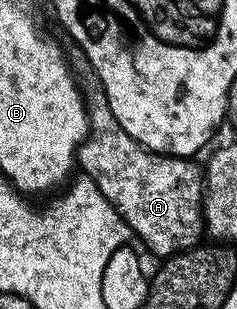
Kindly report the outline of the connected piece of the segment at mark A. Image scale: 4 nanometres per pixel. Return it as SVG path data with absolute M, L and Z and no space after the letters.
M101 87L86 88L86 113L90 116L90 134L78 148L76 164L100 186L104 198L126 219L131 233L139 236L156 255L169 258L187 251L203 239L202 193L204 172L190 158L163 156L132 139L116 122Z

